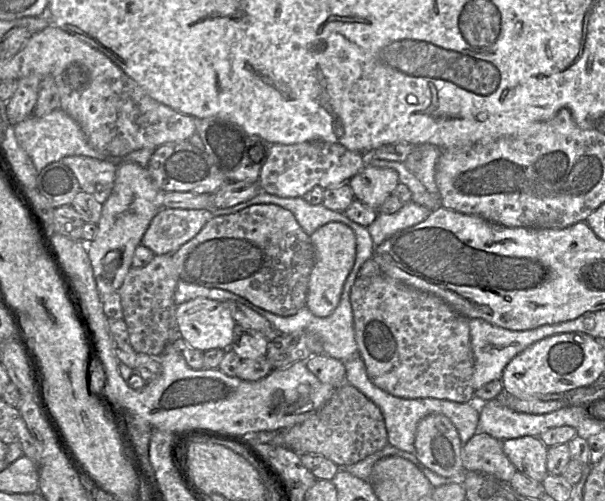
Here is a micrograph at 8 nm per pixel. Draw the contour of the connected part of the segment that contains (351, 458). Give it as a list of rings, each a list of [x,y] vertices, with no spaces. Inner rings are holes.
[[[343,383],[337,387],[332,397],[305,421],[290,428],[274,431],[282,431],[284,446],[299,455],[303,453],[319,454],[332,460],[339,467],[355,464],[388,445],[387,430],[381,410],[365,394],[349,383]]]

